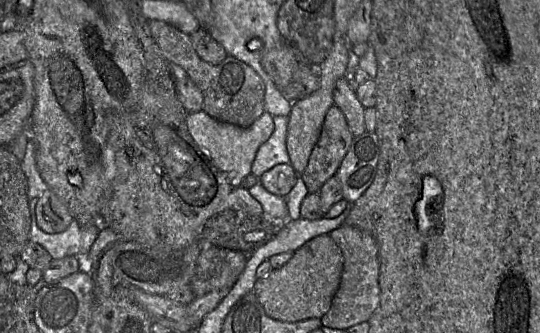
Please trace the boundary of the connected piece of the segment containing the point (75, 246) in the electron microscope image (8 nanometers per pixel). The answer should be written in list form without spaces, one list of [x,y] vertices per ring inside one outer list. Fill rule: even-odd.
[[[36,198],[29,201],[30,241],[45,248],[52,259],[60,259],[66,256],[84,259],[102,229],[100,223],[92,223],[82,227],[75,219],[72,219],[65,231],[54,234],[47,233],[39,228],[37,224],[37,201],[38,199]]]

